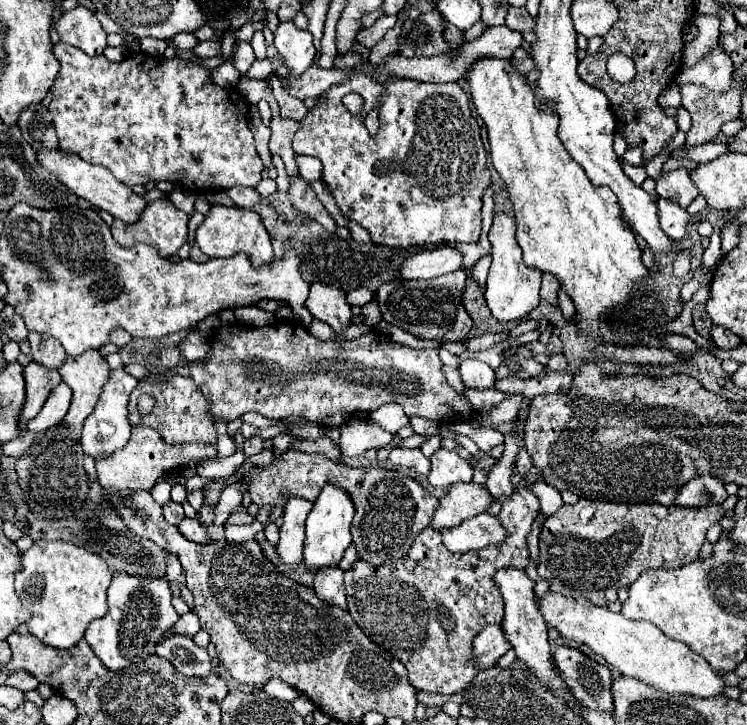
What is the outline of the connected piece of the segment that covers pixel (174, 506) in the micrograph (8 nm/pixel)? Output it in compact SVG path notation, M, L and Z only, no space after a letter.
M168 501L168 505L164 505L164 519L170 523L170 525L178 525L182 519L184 519L184 509L180 503L174 503L174 501Z

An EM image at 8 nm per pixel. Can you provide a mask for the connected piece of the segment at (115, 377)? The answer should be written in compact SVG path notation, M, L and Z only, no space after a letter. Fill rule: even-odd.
M124 365L118 369L110 371L110 379L104 385L104 391L92 411L92 415L88 415L88 419L84 421L84 429L82 429L82 439L80 445L84 449L84 453L92 455L92 457L100 457L106 453L112 453L116 449L122 449L128 439L130 439L130 421L128 421L128 397L134 391L134 387L138 385L138 379L128 375L124 371Z

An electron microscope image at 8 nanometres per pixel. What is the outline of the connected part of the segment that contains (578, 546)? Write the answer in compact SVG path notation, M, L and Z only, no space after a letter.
M580 499L576 505L562 505L550 515L540 533L540 563L538 575L548 581L550 591L560 595L584 597L596 605L608 605L618 599L620 585L632 585L638 575L650 567L682 567L698 559L698 551L706 541L706 529L720 521L726 513L726 505L708 507L664 507L658 503L610 503Z

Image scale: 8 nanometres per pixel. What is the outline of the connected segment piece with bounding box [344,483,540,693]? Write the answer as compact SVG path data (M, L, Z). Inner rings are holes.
M516 483L514 493L506 499L500 499L500 503L502 511L498 513L498 521L508 531L508 539L504 539L504 543L488 545L480 551L450 553L440 541L440 533L428 525L424 531L420 531L408 555L396 561L388 561L380 567L372 567L368 561L356 559L354 565L348 571L344 571L350 615L354 617L358 627L364 629L366 635L370 635L374 643L390 651L396 659L400 659L406 665L410 683L420 691L458 693L480 673L476 661L472 659L472 641L484 625L500 623L500 619L504 617L504 601L492 577L502 567L524 569L528 563L526 537L540 509L540 503L524 483Z

